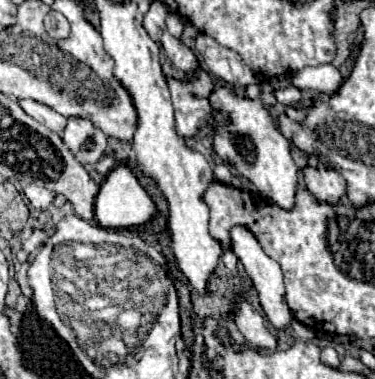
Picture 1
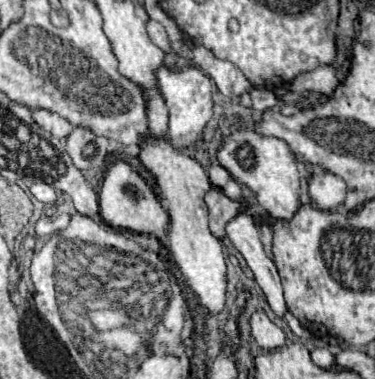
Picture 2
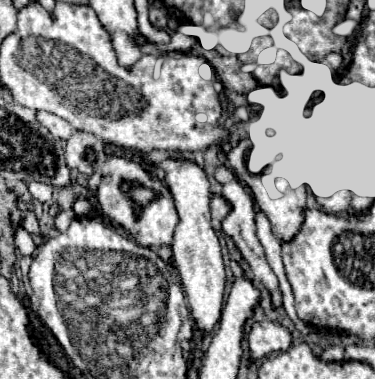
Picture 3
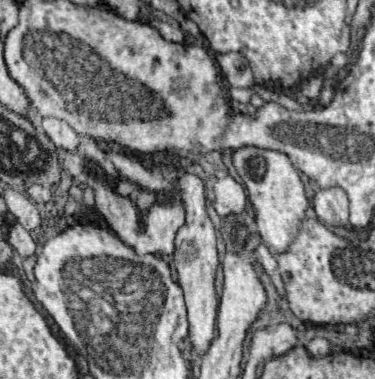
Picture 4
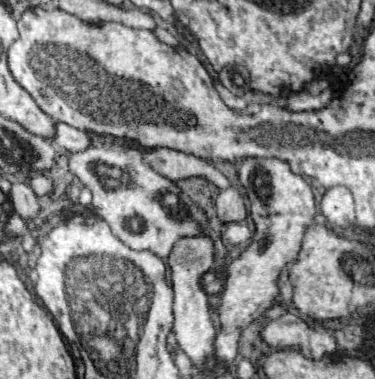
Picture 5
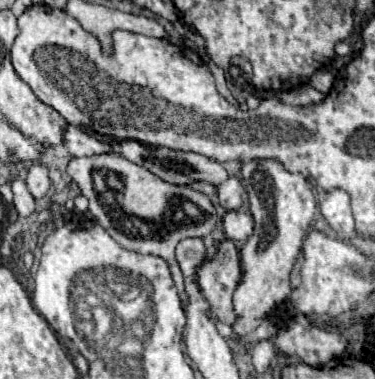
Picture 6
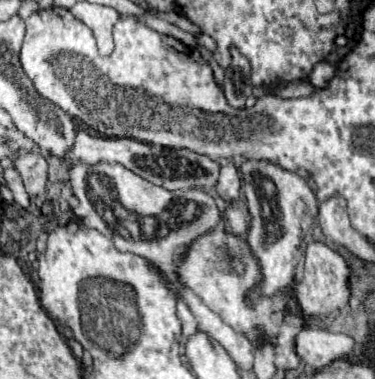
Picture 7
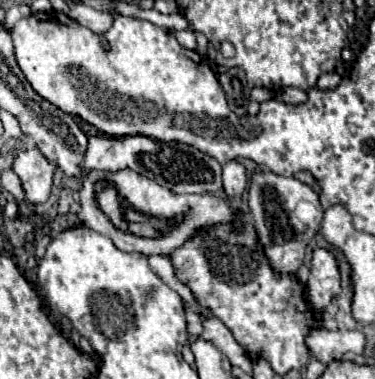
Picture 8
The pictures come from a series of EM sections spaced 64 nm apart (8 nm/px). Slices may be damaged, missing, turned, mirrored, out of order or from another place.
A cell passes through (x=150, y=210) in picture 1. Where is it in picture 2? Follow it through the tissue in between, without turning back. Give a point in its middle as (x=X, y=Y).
(x=126, y=202)

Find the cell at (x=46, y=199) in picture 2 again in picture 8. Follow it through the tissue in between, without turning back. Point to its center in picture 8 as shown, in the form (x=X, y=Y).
(x=36, y=172)

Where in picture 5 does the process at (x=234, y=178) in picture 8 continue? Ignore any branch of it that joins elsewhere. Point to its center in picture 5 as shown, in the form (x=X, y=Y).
(x=231, y=208)

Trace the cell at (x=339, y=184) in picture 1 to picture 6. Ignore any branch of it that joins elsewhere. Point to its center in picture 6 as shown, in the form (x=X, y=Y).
(x=336, y=208)

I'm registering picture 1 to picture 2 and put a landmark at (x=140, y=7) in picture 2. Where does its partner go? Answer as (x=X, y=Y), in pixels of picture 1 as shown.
(x=137, y=2)

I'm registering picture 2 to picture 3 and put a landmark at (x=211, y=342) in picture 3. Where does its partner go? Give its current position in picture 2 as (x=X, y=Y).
(x=220, y=336)

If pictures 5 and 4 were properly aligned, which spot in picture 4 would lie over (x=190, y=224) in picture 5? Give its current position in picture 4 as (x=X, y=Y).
(x=190, y=216)

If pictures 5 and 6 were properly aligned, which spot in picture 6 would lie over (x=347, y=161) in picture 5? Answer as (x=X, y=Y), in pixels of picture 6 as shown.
(x=346, y=160)

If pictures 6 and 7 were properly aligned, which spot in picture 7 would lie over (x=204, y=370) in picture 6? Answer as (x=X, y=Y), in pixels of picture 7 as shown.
(x=205, y=373)

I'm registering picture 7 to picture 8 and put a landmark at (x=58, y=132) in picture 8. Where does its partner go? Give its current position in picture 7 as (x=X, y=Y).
(x=54, y=128)

